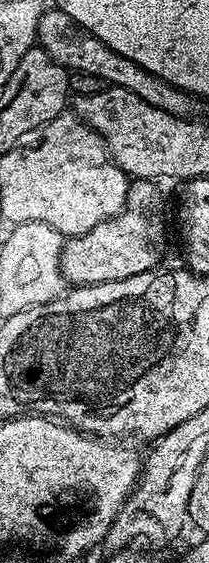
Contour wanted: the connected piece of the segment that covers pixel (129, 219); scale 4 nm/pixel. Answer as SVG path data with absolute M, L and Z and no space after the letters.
M135 179L127 191L127 207L116 217L97 223L93 231L64 240L61 271L68 286L96 285L150 273L167 249L167 221L163 218L163 197L154 180Z

